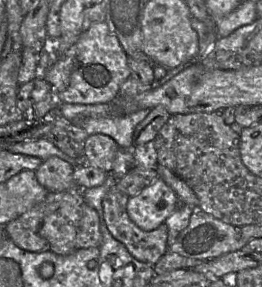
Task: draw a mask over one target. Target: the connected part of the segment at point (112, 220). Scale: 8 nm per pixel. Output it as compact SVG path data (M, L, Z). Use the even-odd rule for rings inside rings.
M115 185L111 187L102 201L104 221L134 258L153 266L168 251L167 226L163 223L151 231L139 228L127 213L128 199Z

